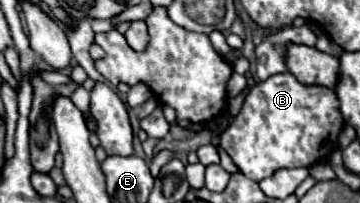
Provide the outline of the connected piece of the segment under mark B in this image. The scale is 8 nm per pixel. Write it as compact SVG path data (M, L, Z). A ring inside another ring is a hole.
M291 72L273 74L267 80L255 84L233 118L229 128L221 134L219 146L233 158L241 174L261 182L281 168L311 168L313 164L329 160L331 152L339 146L339 132L343 128L343 116L339 112L339 100L333 88L327 86L305 86Z

